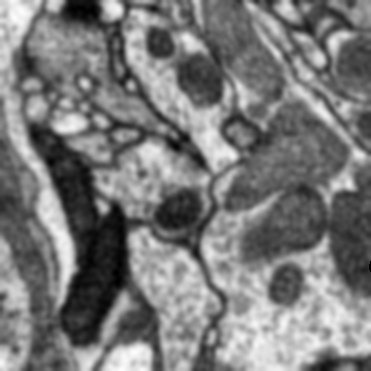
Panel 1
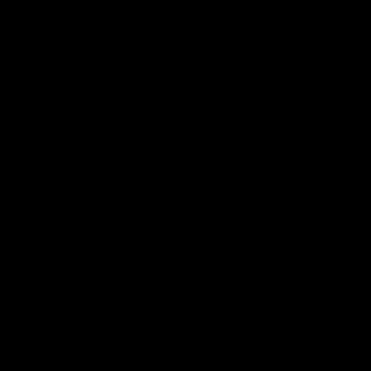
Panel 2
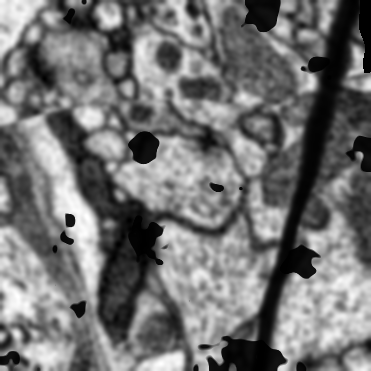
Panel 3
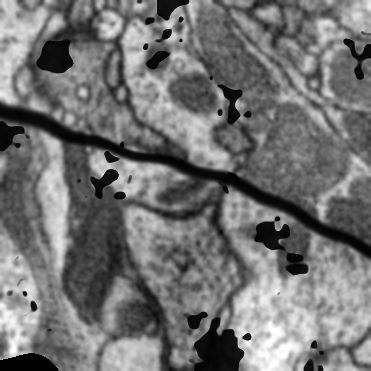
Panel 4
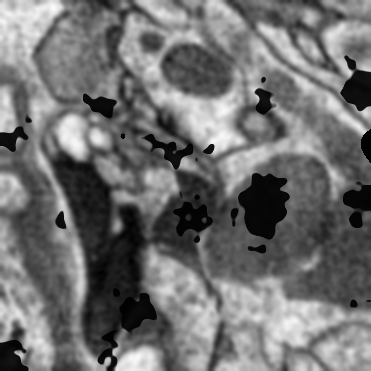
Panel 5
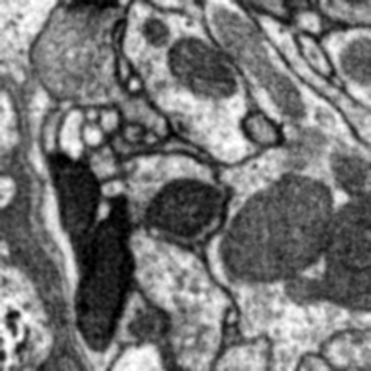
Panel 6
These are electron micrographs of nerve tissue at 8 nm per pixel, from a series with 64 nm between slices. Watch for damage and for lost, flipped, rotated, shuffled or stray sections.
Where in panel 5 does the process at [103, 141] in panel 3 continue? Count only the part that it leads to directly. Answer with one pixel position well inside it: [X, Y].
[116, 171]

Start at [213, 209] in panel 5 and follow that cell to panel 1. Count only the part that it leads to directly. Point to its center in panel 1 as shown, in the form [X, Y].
[154, 182]

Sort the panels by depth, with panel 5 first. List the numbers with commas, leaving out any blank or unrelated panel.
5, 6, 1, 4, 3

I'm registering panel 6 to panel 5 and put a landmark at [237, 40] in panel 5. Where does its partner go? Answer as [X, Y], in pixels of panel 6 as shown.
[242, 40]

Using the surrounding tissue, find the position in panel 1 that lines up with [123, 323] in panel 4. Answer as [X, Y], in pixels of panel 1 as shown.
[113, 334]

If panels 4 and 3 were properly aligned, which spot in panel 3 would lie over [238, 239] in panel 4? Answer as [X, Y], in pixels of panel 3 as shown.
[265, 265]

